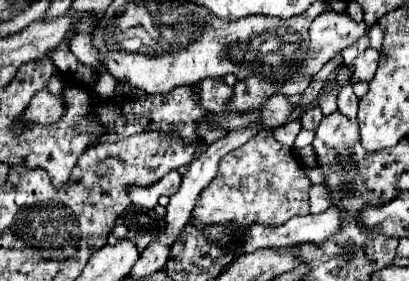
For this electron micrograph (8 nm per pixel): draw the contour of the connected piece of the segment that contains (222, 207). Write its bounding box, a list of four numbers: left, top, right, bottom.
[191,129,311,227]

